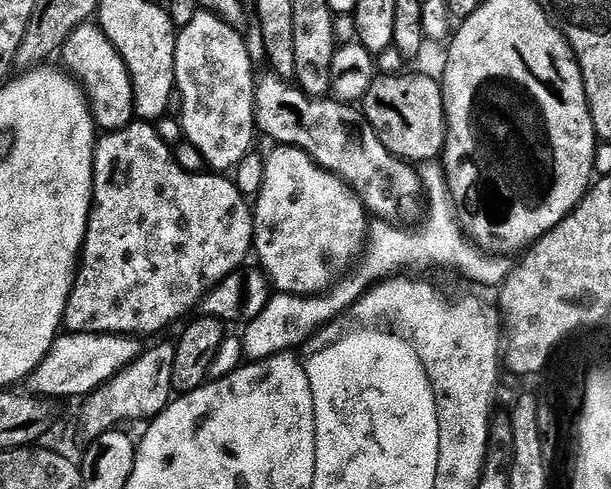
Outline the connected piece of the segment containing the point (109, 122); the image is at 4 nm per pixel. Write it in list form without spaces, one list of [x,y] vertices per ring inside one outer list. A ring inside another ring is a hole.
[[[89,22],[74,30],[74,34],[70,34],[70,38],[64,43],[62,56],[72,64],[80,64],[79,83],[88,93],[92,115],[96,117],[97,125],[105,133],[121,132],[133,123],[136,116],[136,99],[128,67],[118,50],[95,23]]]

